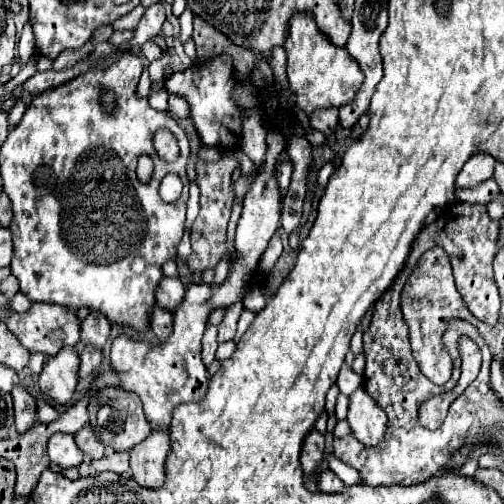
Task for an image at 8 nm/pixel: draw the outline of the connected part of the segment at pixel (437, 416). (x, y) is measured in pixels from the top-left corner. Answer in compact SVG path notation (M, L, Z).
M453 389L453 391L447 391L443 395L435 395L431 397L429 401L425 399L421 405L419 405L419 424L429 430L437 429L447 415L447 409L451 405L451 401L459 397L459 389Z

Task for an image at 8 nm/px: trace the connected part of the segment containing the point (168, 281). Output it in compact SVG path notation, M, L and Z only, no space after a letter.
M163 277L163 285L159 285L159 293L157 293L157 305L167 309L167 311L175 311L185 299L185 287L179 279L171 279L171 277Z

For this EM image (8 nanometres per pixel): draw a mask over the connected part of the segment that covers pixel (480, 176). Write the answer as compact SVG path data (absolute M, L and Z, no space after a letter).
M479 153L479 155L471 157L459 171L455 187L457 189L475 189L477 185L481 185L493 177L493 165L495 165L495 159L491 155Z

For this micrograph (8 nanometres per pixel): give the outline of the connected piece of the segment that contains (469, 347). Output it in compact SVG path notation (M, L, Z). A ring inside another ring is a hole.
M467 335L457 339L457 349L459 349L459 355L461 355L461 379L455 387L467 387L479 375L481 351L475 345L475 341L471 341Z

